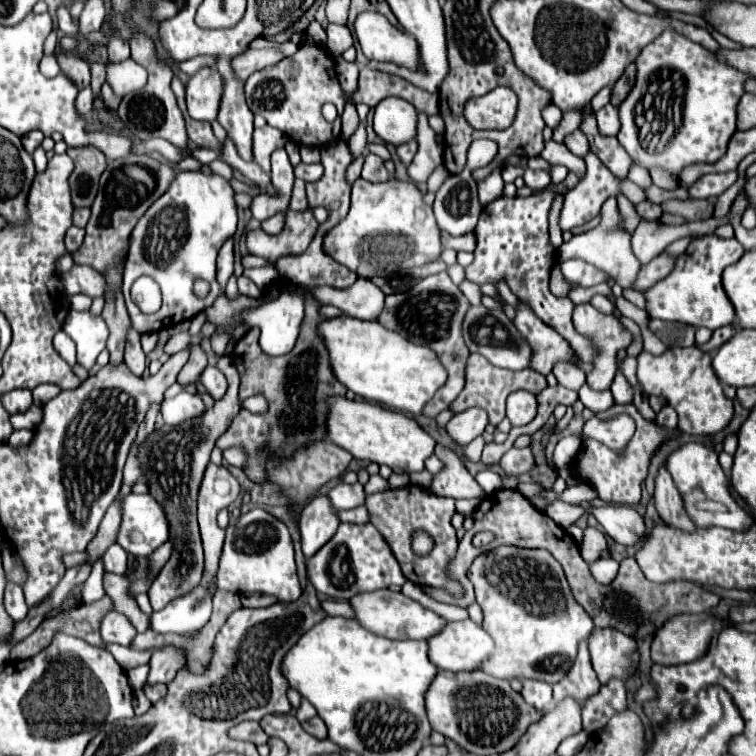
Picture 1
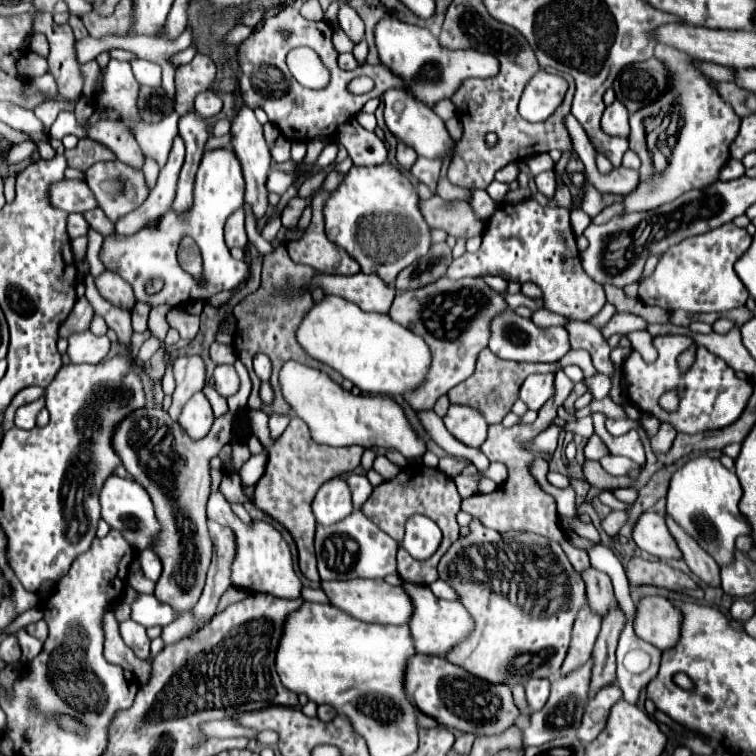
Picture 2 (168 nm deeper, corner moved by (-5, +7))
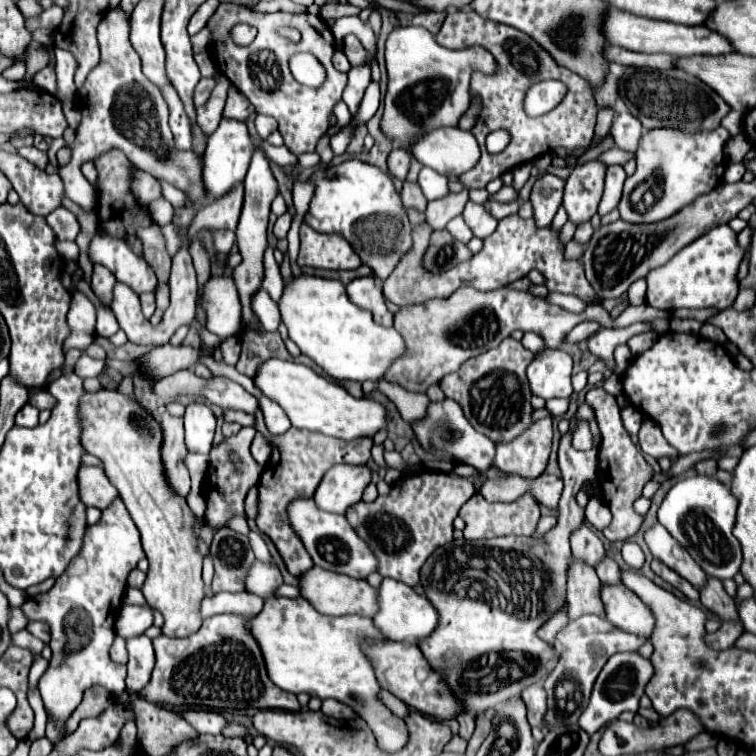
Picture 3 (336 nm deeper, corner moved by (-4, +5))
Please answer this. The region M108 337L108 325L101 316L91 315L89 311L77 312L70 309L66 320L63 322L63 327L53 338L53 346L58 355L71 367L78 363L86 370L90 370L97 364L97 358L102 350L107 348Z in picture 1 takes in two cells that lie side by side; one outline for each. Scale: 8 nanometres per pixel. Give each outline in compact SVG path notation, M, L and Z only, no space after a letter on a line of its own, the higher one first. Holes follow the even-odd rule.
M70 309L61 328L75 342L77 363L90 370L97 364L102 350L107 348L109 328L101 316L94 316L89 311L77 312Z
M60 330L53 338L54 350L58 352L58 355L68 363L71 367L77 363L77 353L75 342L64 332Z

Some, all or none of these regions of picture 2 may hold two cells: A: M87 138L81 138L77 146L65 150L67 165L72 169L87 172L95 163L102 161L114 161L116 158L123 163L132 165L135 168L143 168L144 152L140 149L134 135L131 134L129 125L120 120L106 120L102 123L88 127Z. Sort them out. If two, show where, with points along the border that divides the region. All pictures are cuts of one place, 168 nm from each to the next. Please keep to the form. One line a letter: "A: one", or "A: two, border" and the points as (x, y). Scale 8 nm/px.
A: two, border (87, 137), (101, 142), (116, 157)

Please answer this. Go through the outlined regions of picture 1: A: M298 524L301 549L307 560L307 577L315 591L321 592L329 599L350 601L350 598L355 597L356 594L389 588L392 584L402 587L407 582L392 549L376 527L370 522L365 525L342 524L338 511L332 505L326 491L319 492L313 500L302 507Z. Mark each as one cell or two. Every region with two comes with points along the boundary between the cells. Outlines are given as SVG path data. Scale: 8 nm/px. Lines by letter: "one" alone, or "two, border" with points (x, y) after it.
A: two, border (341, 523), (329, 539), (306, 559)

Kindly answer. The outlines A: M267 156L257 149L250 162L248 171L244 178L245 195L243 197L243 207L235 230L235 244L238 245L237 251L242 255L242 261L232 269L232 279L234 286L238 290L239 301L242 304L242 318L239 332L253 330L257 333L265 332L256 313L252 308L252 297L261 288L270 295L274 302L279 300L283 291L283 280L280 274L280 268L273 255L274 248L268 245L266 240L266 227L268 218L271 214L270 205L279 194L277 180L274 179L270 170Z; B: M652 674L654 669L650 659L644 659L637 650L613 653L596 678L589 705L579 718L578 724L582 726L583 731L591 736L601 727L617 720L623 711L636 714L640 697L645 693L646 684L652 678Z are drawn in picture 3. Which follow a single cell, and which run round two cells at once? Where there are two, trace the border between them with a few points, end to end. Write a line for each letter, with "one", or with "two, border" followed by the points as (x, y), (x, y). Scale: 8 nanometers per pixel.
A: two, border (268, 245), (265, 248), (262, 261), (264, 265), (262, 287)
B: one

